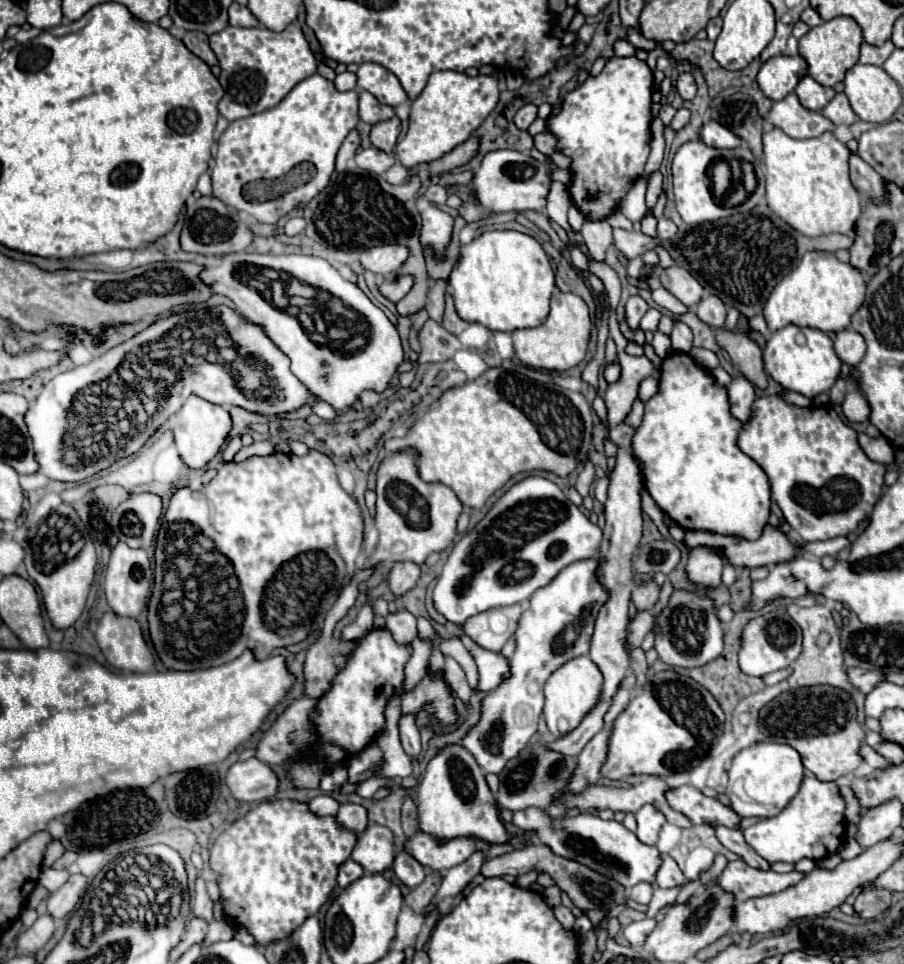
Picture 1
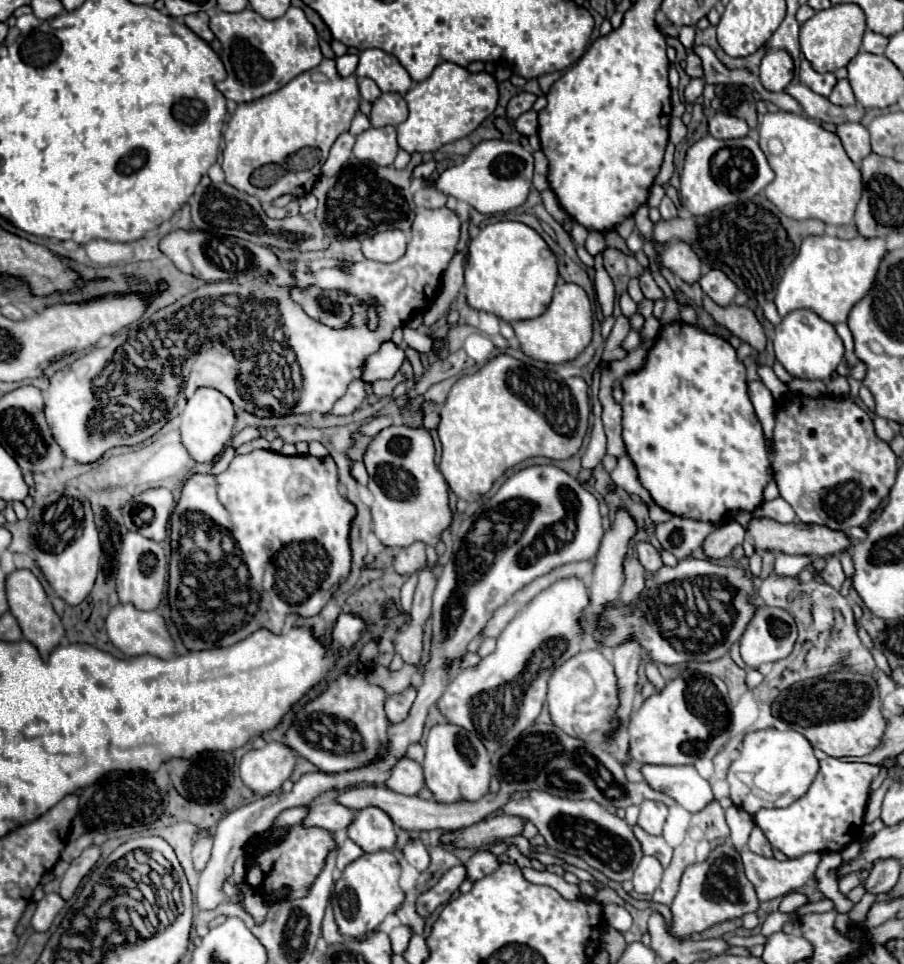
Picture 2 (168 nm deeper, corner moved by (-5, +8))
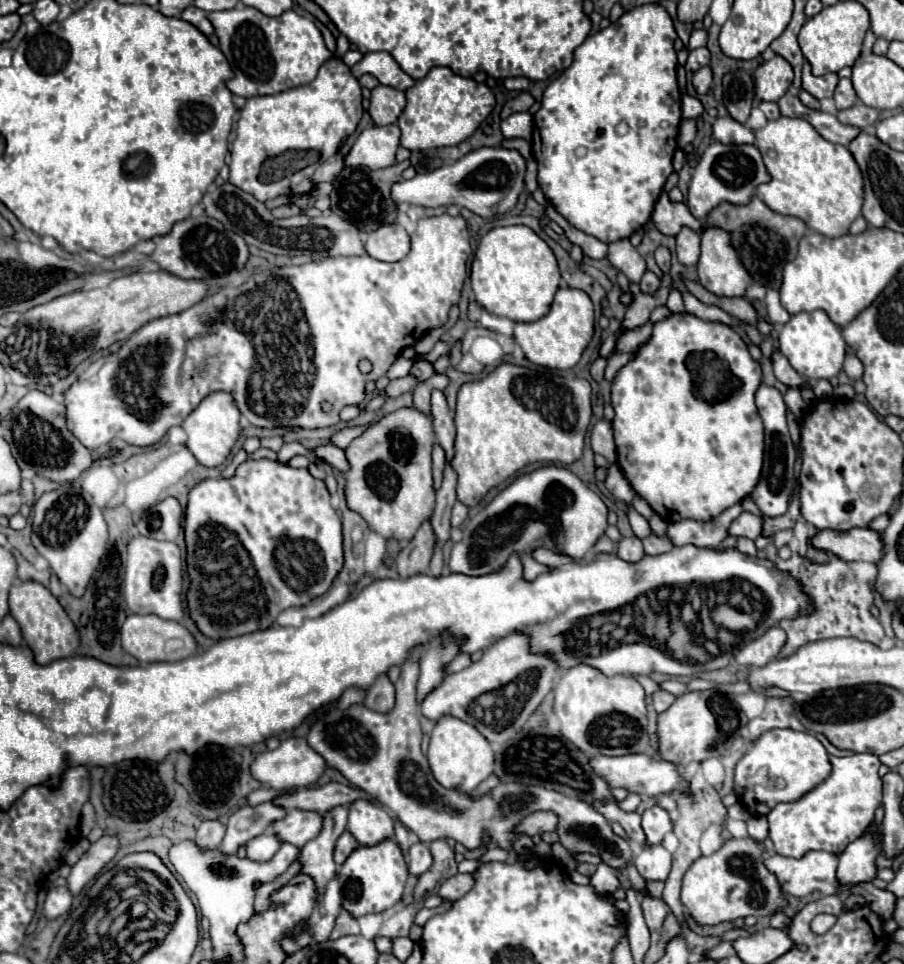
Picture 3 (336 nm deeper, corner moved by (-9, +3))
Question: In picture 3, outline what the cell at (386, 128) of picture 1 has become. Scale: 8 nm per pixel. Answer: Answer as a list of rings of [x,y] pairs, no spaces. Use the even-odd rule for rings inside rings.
[[[378,84],[372,90],[368,112],[374,120],[374,124],[386,126],[386,124],[396,124],[398,122],[398,116],[402,114],[404,106],[406,106],[406,96],[404,96],[402,90]]]

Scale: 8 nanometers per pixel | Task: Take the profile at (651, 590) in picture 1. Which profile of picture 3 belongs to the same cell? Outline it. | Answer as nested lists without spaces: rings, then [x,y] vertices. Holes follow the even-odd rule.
[[[650,534],[642,540],[644,544],[644,552],[646,554],[662,554],[662,552],[668,552],[672,548],[672,542],[670,538],[664,534],[664,536],[658,536],[658,534]]]

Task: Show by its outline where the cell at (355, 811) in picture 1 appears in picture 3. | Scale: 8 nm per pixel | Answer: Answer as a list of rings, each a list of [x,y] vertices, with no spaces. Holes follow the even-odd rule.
[[[288,810],[284,818],[272,824],[272,832],[282,840],[302,848],[306,842],[320,834],[320,814],[308,810]]]

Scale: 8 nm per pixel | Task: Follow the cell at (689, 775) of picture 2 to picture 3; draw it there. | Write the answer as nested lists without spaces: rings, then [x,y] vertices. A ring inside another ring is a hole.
[[[628,754],[620,758],[590,758],[590,766],[598,776],[602,776],[608,782],[608,786],[626,788],[628,792],[636,792],[640,796],[658,796],[658,794],[670,792],[672,788],[680,788],[686,792],[688,788],[688,784],[680,780],[680,774],[676,772],[676,768],[658,756]]]

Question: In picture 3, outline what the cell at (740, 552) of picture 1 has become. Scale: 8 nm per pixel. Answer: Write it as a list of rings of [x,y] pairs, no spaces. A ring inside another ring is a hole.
[[[852,528],[848,532],[822,530],[810,540],[816,548],[830,550],[846,562],[880,562],[884,556],[882,534],[872,528]]]

